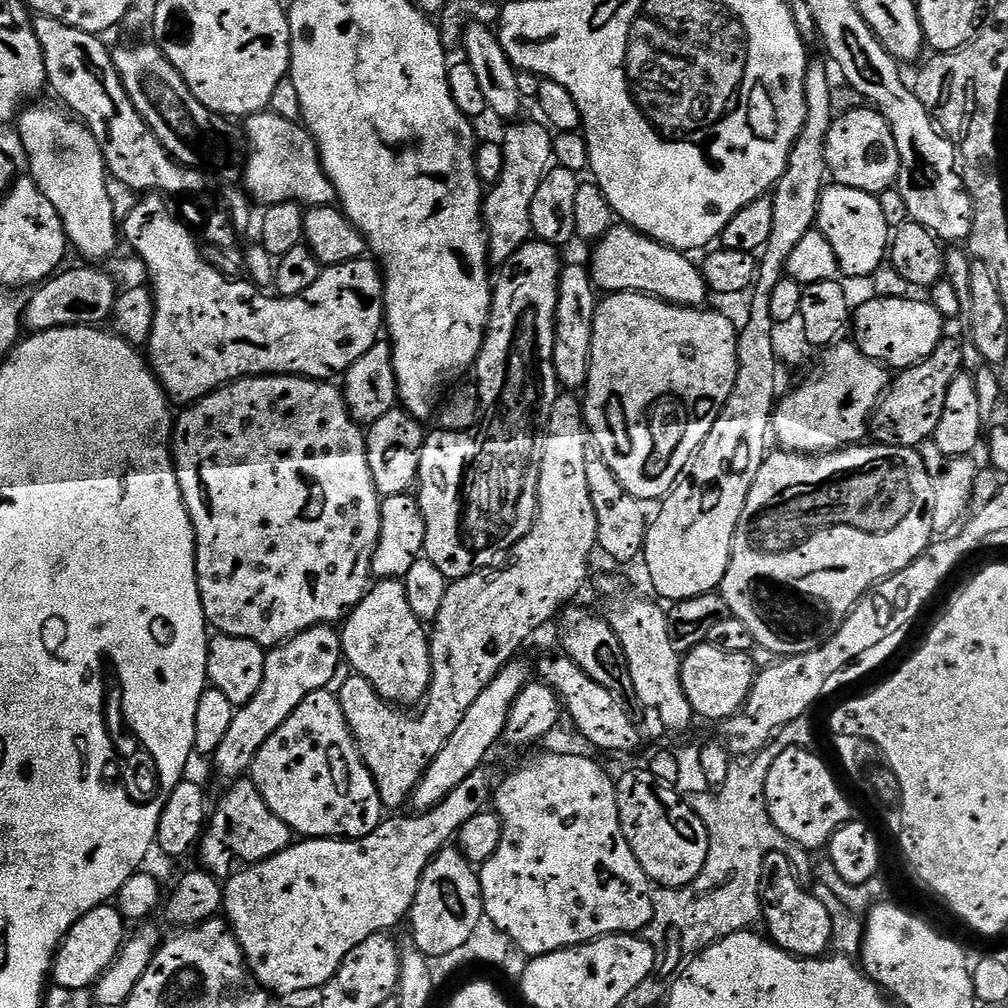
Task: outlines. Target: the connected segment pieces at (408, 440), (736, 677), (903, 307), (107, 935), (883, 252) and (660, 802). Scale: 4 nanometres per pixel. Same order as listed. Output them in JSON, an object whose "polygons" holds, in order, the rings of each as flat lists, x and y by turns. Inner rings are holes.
{"polygons":[[[393,410,382,414,367,429,368,462,376,491,381,497,403,496,413,491,420,475,420,455,426,435,425,425,408,412]],[[700,644,694,650,683,653,680,662,682,690,697,717,723,722,740,710,748,701,748,695,758,675,758,667,749,653,730,654,730,650,718,650,713,644]],[[902,297,871,299,854,312,854,328,856,324,854,344,866,359,875,360,889,369,903,370,930,358,930,354,934,354,941,340,945,339,944,315,927,299,914,300,915,298]],[[111,903,100,904,87,912,77,924,69,930,60,947,56,949,56,959,52,962,51,979,55,986,68,988,73,994,79,994,83,988,91,989,104,972,116,961,120,948,126,939,126,922,122,914]],[[835,182,829,183,820,196,815,227,824,235,826,242,834,246,834,254,845,277,848,275,872,278,889,255,890,229,886,217,882,215,879,195,854,190,850,186]],[[647,770,628,772,616,780,622,834,626,834,634,858,638,858,649,880,661,889,684,888,694,883,708,857,708,828,691,803,676,791,673,785,663,784]]]}

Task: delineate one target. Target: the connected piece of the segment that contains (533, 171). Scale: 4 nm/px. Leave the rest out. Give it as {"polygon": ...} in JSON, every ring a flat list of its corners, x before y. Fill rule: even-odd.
{"polygon":[[537,122,537,124,516,124,513,123,511,126,513,128,508,128,504,132,504,140,502,139,502,147,504,149,504,165,502,166,502,178,498,183,491,185,490,191,485,195,484,198,484,222,486,225,486,231,488,233,488,254,493,265,499,266,517,252,524,244,527,244,530,237,533,235,531,226,531,203,534,200,534,194,538,191,538,186,542,185,542,180,546,178,547,174,554,167,554,161,552,158,552,138,553,133,549,131,543,123]]}

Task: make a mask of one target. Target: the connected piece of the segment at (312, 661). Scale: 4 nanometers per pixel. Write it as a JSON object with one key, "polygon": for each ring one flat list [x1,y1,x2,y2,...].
{"polygon":[[316,624,283,644,267,649,262,686,250,702,237,707,234,722,230,722,230,730,226,730,226,738,222,738,222,746,218,746,214,757,216,776,224,786,231,786,251,773,254,758,258,750,262,750,266,738,270,738,270,734,298,710,302,698,325,691,331,685,328,683,337,679,340,664,342,668,340,633,330,624]]}

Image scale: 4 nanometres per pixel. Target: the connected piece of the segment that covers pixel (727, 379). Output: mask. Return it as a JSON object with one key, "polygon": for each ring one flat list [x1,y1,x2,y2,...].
{"polygon":[[614,292,605,295,596,305,594,314,594,330,592,331,592,361,588,363,588,382,586,391,582,396,582,411,584,423,594,441,594,448,598,451,599,459,614,470,618,482,626,486,630,494,634,494,640,501,663,501,664,497,672,491,677,480,684,472,684,467,690,458,702,446,706,434,710,434,710,426,724,409,724,403,730,398,732,387,736,381,736,338,737,325,732,325,720,312,704,312,700,308,682,308,679,304,668,304,664,300,657,300,654,296,646,296,642,292]]}

